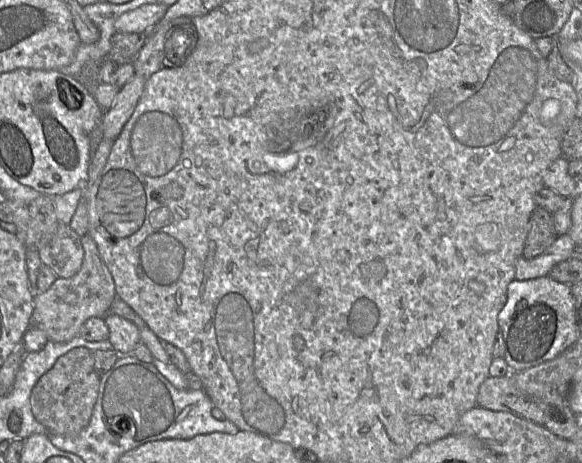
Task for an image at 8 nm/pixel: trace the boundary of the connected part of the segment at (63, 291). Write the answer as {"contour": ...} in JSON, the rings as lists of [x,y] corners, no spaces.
{"contour":[[[86,233],[81,237],[81,243],[84,258],[79,271],[70,278],[57,278],[48,290],[38,292],[34,296],[30,327],[42,330],[48,340],[53,342],[64,343],[77,337],[81,325],[91,317],[104,318],[109,313],[109,308],[116,296],[113,278],[100,257],[95,241]]]}

